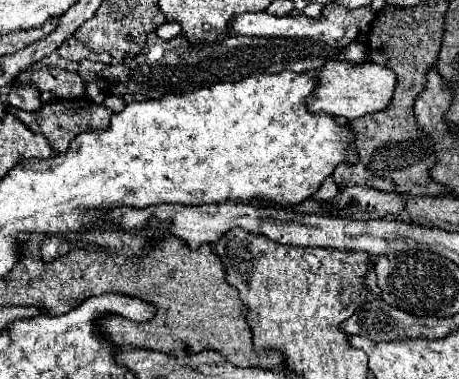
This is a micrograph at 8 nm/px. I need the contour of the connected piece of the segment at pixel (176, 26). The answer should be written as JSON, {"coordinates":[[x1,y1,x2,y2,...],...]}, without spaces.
{"coordinates":[[166,22,166,24,162,24,162,26,156,30,156,34,158,34,162,40,174,38,174,36,178,36,180,32,182,32,180,22]]}

